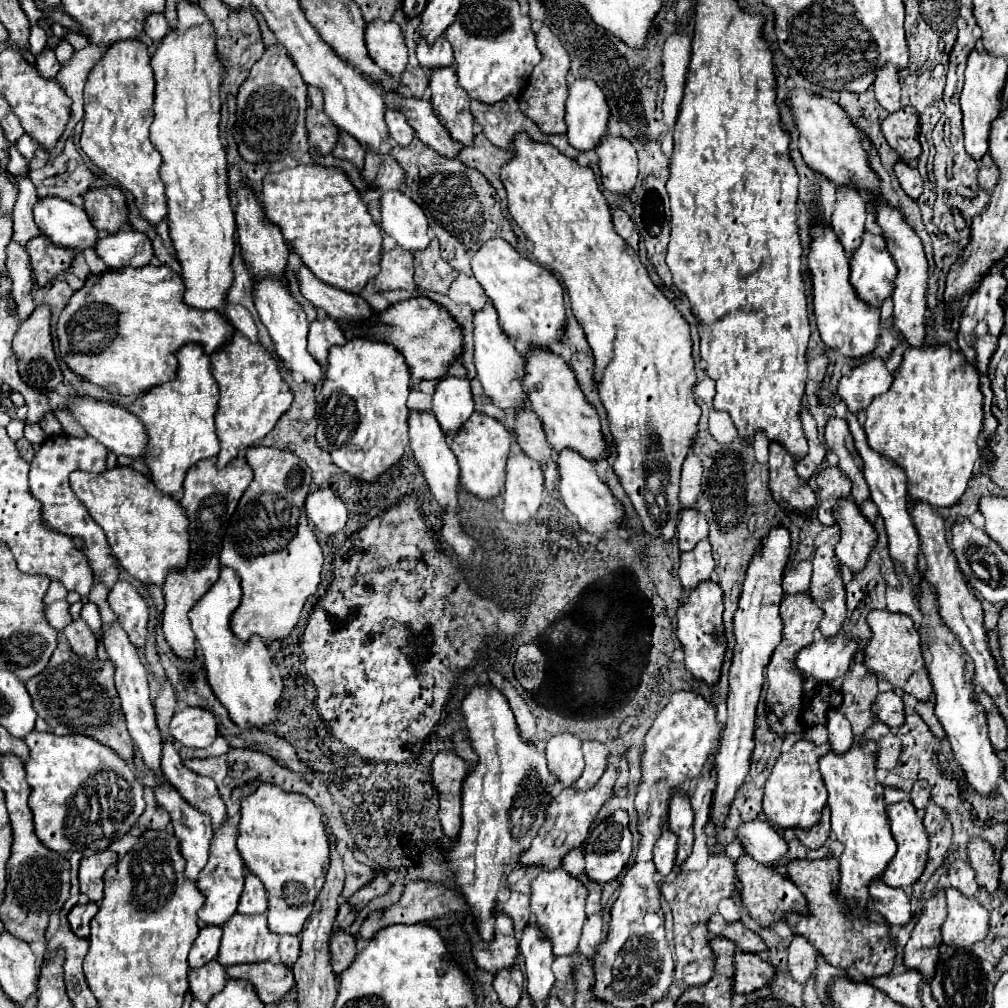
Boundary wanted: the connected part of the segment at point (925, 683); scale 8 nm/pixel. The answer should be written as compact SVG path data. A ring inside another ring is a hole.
M870 610L866 618L872 636L864 648L864 666L870 672L882 674L896 690L914 696L916 700L928 700L932 692L932 684L928 678L928 670L924 666L922 650L920 650L920 636L910 616L906 614L892 614L888 610Z

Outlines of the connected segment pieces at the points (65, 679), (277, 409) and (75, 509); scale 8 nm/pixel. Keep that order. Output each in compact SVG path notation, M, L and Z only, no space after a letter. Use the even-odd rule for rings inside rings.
M60 638L56 652L52 654L48 666L38 676L26 682L26 688L32 696L34 710L40 718L48 722L48 730L52 734L84 734L100 744L112 748L122 760L132 764L134 760L134 744L128 736L128 728L124 724L124 712L120 708L120 696L114 686L114 666L108 660L92 658L80 660L80 656L72 654L66 640Z
M234 332L232 342L214 354L210 354L212 376L220 386L218 410L214 414L216 434L220 440L218 468L224 468L232 458L238 456L240 448L248 448L254 442L262 440L278 422L278 418L290 408L292 394L288 384L282 380L278 364L262 344L248 342L240 332Z
M66 434L50 436L44 440L42 448L36 452L34 460L30 462L30 490L32 490L34 498L38 498L42 502L42 518L50 528L54 528L62 534L68 534L68 536L80 536L84 540L86 556L90 560L90 568L92 568L94 576L110 588L116 582L118 568L116 568L114 556L106 544L106 536L104 536L102 528L98 528L98 524L92 522L90 514L80 504L80 500L76 498L76 494L72 492L72 488L68 484L68 476L74 470L104 472L106 454L108 454L106 446L100 446L100 442L90 436L88 438L72 438Z

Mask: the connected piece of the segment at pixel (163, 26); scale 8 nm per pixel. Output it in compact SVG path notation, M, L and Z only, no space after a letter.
M152 14L146 18L146 26L144 26L146 36L150 36L154 42L160 42L162 36L166 36L170 32L170 26L166 22L166 18L162 14Z

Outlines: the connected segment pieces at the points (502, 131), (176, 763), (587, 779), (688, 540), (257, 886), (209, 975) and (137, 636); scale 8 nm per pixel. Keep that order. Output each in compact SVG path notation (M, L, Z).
M508 96L508 100L502 100L500 104L482 104L482 102L474 100L470 108L472 108L474 120L484 128L486 138L498 148L508 148L508 144L512 142L516 132L528 132L532 140L548 142L570 158L576 158L580 154L578 150L574 150L568 144L564 134L544 136L538 130L538 126L520 110L514 96Z
M162 744L162 772L170 780L170 784L180 792L188 804L192 804L196 810L208 814L212 818L212 832L216 834L220 826L226 824L226 806L224 800L220 800L220 792L216 792L216 784L212 778L200 776L186 768L180 762L178 748L174 744Z
M586 740L584 742L584 746L582 746L582 750L584 750L584 760L586 760L586 768L584 768L584 772L582 772L582 776L576 780L576 788L580 788L580 790L588 790L588 788L592 788L598 780L600 780L600 776L604 774L604 770L606 770L606 758L608 758L608 748L602 744L602 742L598 742L598 740Z
M684 508L678 520L678 546L682 552L692 550L700 540L708 536L708 522L702 512L694 508Z
M246 870L246 882L244 882L244 890L240 896L240 904L238 904L238 912L240 914L262 914L268 908L268 898L266 898L266 890L260 882L258 876L252 876L252 872Z
M210 960L208 964L204 964L196 970L190 970L188 978L190 978L190 990L192 990L194 998L204 1004L214 994L218 994L226 984L226 972L216 960Z
M116 582L108 592L108 604L116 612L120 626L136 646L144 646L148 638L148 602L128 582Z

